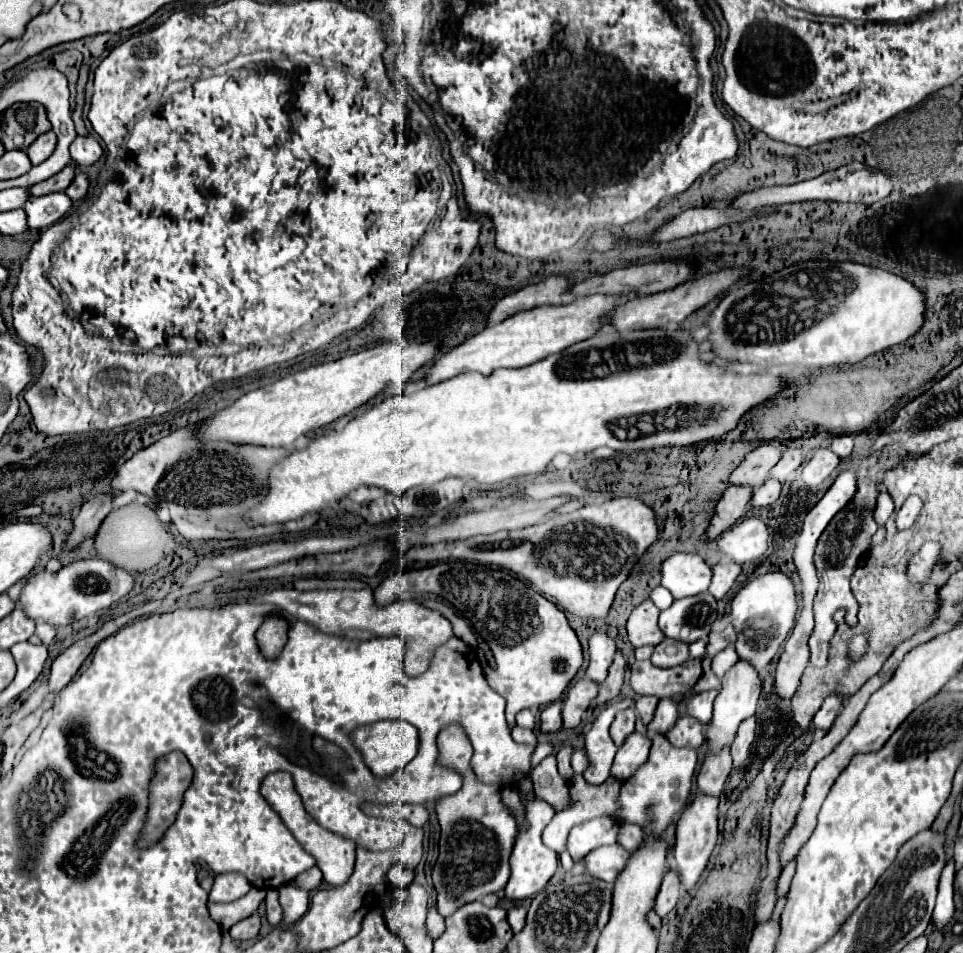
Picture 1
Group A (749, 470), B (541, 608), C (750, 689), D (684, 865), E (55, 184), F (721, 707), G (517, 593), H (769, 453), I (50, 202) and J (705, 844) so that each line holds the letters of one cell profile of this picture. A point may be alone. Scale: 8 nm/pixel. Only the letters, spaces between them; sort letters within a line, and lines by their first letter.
A H
B G
C F
D J
E
I

